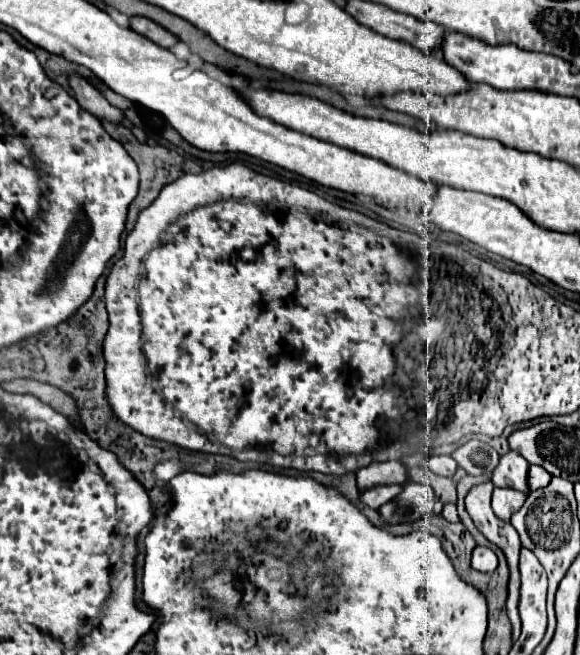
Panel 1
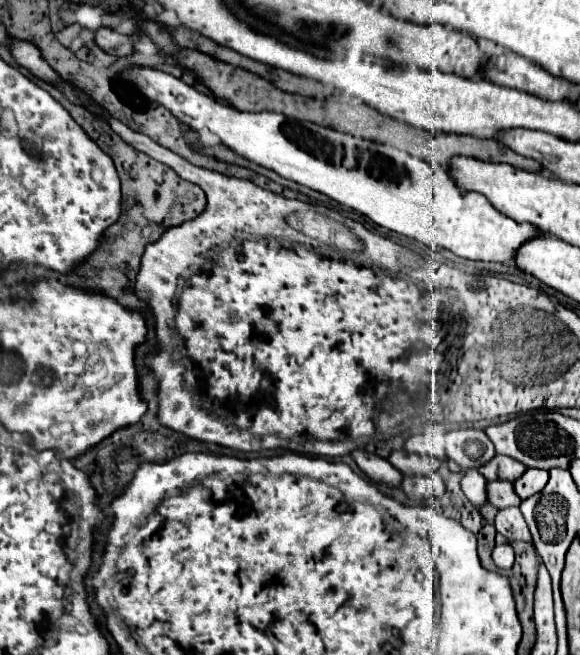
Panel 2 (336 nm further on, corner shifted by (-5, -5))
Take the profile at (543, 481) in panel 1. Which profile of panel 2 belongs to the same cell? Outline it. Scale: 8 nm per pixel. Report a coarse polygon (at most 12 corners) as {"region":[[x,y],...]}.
{"region":[[526,469],[514,481],[520,499],[540,493],[548,471]]}

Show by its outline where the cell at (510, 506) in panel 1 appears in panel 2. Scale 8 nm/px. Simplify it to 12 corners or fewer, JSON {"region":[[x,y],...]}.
{"region":[[506,479],[488,481],[486,497],[496,509],[520,505]]}

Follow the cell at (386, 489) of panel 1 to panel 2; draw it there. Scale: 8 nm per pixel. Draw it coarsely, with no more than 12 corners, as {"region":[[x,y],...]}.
{"region":[[354,449],[356,465],[374,481],[400,485],[402,473],[374,453]]}

